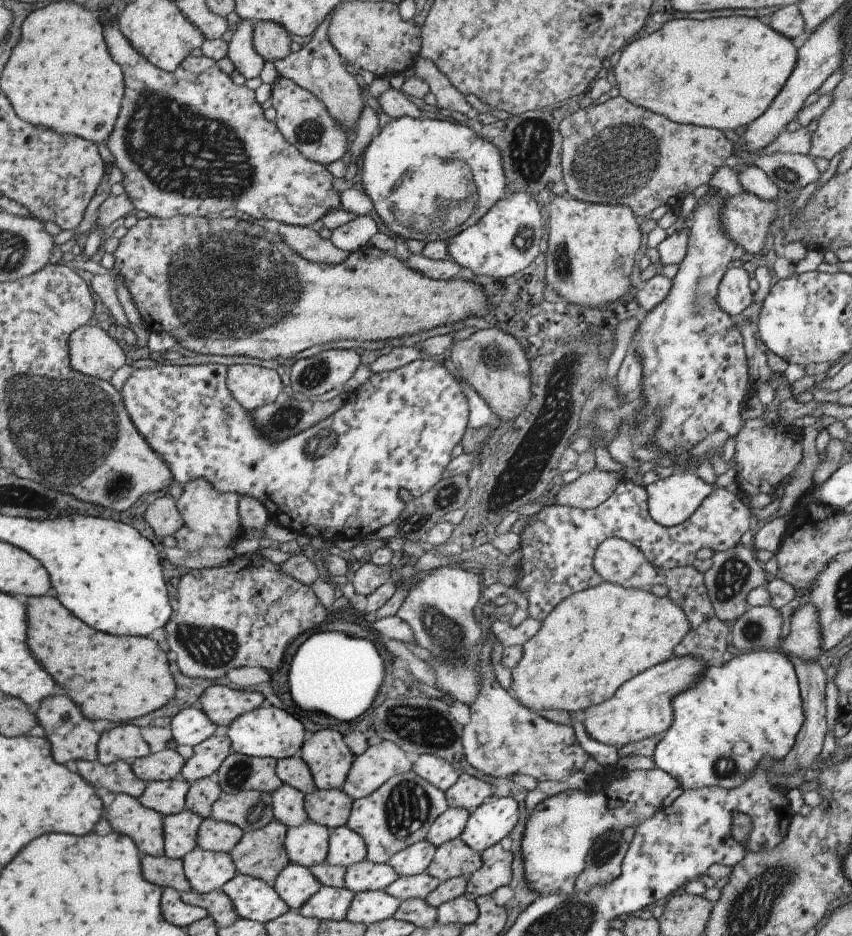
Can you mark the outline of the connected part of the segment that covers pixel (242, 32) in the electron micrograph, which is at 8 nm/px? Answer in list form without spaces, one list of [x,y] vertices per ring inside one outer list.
[[[247,19],[239,24],[229,43],[228,57],[247,80],[259,77],[263,72],[266,61],[255,49],[253,22]]]

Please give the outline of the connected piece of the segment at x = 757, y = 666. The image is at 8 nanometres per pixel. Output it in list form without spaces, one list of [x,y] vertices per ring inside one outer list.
[[[767,650],[762,651],[750,651],[748,653],[733,656],[731,660],[723,662],[721,666],[714,666],[713,664],[706,664],[703,674],[699,674],[699,678],[683,692],[675,694],[671,698],[671,724],[669,728],[665,730],[665,733],[661,735],[661,740],[655,744],[651,760],[655,763],[657,769],[663,770],[666,774],[669,774],[671,778],[677,780],[677,784],[681,786],[681,790],[685,788],[704,788],[707,786],[721,786],[721,788],[735,788],[741,784],[741,780],[747,778],[747,774],[753,772],[753,768],[757,766],[759,760],[763,758],[771,758],[771,760],[781,760],[787,752],[793,746],[795,741],[795,734],[801,728],[803,723],[803,712],[800,698],[800,691],[797,683],[797,676],[795,675],[795,668],[793,664],[787,660],[786,656],[781,652],[769,652]]]

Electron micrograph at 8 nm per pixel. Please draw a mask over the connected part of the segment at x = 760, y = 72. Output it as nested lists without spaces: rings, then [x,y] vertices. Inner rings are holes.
[[[709,18],[709,20],[669,20],[663,26],[659,26],[655,32],[635,38],[630,41],[617,60],[612,74],[614,84],[617,86],[618,94],[625,98],[629,103],[634,106],[641,107],[647,111],[659,114],[671,122],[685,125],[694,125],[704,128],[713,128],[719,131],[734,130],[735,128],[743,125],[749,125],[753,120],[769,108],[773,98],[779,94],[779,90],[785,86],[787,78],[791,75],[791,70],[797,62],[797,47],[793,42],[781,34],[777,34],[777,30],[773,32],[767,24],[755,20],[755,18]]]

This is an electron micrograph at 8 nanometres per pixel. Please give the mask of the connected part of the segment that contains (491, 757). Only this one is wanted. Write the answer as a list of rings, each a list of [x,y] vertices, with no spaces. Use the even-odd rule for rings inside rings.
[[[493,669],[485,670],[479,686],[479,698],[471,706],[471,723],[464,726],[462,742],[465,760],[485,776],[511,779],[513,774],[521,774],[527,780],[565,781],[570,775],[579,772],[590,757],[579,746],[573,728],[569,724],[555,724],[542,718],[533,710],[522,706],[511,698],[495,681]]]

